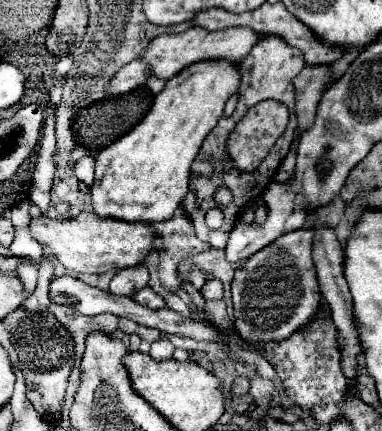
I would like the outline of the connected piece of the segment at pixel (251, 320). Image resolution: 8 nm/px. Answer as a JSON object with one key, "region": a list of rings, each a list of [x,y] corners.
{"region":[[[307,228],[281,236],[235,270],[231,284],[235,332],[249,344],[281,342],[309,328],[319,310],[319,284],[311,260],[313,234]]]}

